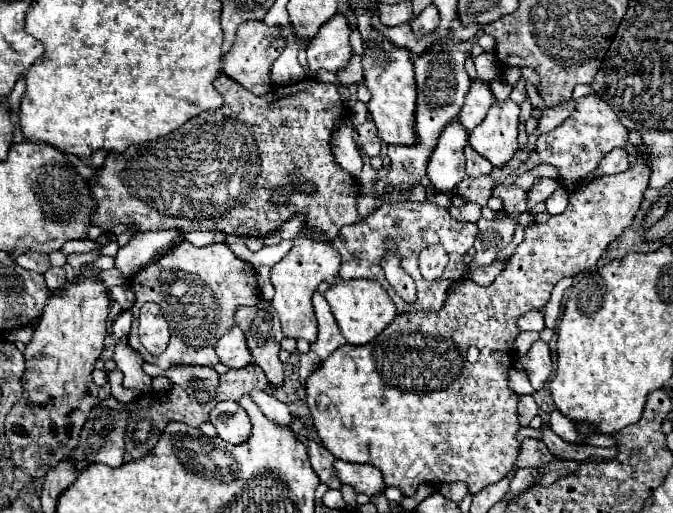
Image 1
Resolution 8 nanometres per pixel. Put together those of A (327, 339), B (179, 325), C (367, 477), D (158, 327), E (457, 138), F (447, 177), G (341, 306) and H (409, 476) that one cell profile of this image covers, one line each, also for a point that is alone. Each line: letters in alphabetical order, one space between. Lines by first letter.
A
B
C
D
E F
G
H

